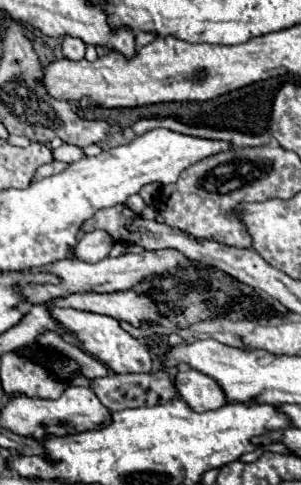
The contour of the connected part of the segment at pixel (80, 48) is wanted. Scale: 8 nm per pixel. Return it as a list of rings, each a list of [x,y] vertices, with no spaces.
[[[73,37],[63,39],[63,57],[71,61],[81,61],[83,55],[85,55],[85,43],[81,39],[73,39]]]

